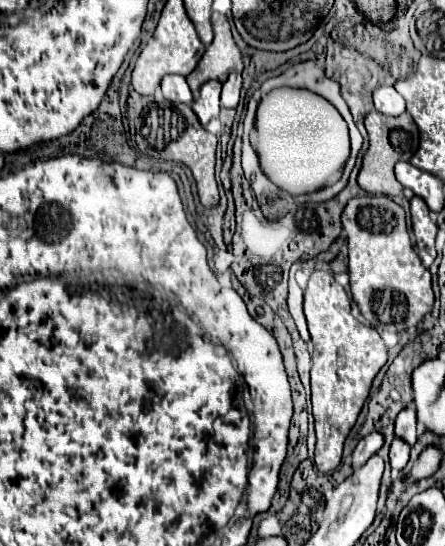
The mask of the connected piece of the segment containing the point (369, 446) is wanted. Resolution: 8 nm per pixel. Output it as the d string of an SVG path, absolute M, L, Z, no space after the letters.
M371 433L359 441L359 445L353 451L353 469L359 469L365 465L365 461L375 455L383 445L383 435L381 433Z

